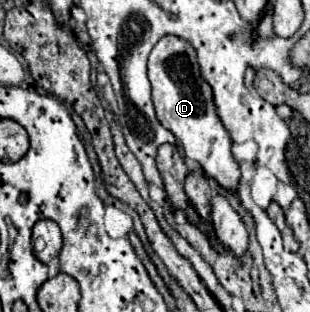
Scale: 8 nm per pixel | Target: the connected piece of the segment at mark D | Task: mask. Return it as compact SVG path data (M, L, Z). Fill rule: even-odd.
M164 36L150 52L148 78L160 124L176 136L176 142L182 146L186 158L196 160L208 178L216 180L224 190L234 194L240 182L240 168L230 152L230 136L216 116L212 90L204 84L204 80L200 80L194 48L176 36Z

